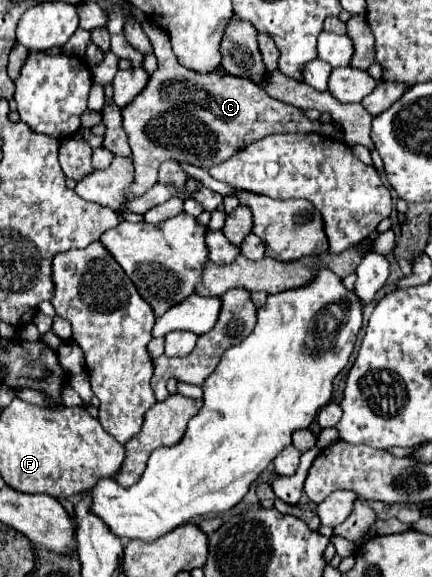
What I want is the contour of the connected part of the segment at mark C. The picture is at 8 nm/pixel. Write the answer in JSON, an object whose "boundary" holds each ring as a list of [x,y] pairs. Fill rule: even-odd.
{"boundary":[[[145,19],[141,27],[151,37],[151,43],[155,47],[157,71],[149,77],[145,89],[129,105],[125,105],[125,109],[121,109],[123,129],[129,137],[135,165],[135,185],[131,185],[131,191],[127,193],[129,199],[141,197],[157,183],[157,169],[161,161],[173,159],[211,169],[211,165],[219,165],[233,157],[239,149],[243,149],[243,145],[251,145],[253,141],[267,135],[331,135],[337,129],[335,123],[309,121],[301,109],[269,97],[259,85],[249,79],[215,71],[195,73],[185,69],[177,63],[165,31],[161,31],[149,19]],[[191,115],[195,119],[191,119]],[[209,133],[213,133],[213,137],[209,137]]]}

